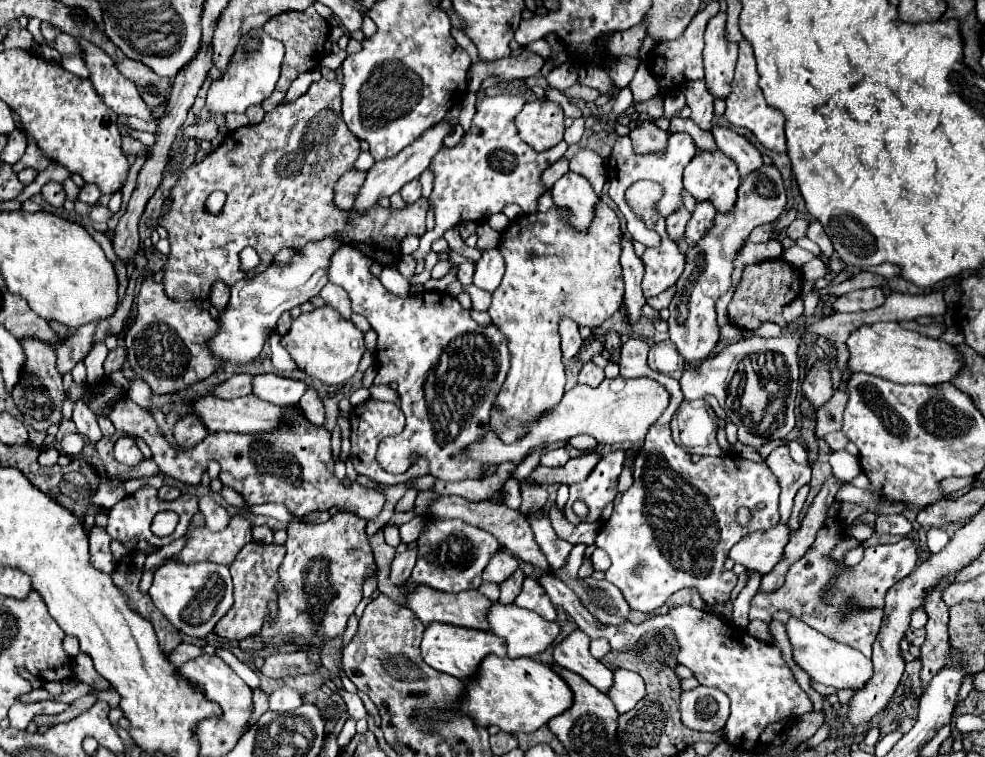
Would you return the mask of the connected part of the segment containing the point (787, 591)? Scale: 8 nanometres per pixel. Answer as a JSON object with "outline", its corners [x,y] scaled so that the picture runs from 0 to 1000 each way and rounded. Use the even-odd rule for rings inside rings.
{"outline":[[[841,686],[839,694],[830,701],[826,720],[820,725],[820,731],[808,741],[800,760],[798,760],[798,770],[794,778],[786,781],[786,783],[770,783],[763,794],[763,804],[759,818],[772,818],[776,823],[784,820],[784,810],[788,807],[802,807],[808,818],[816,820],[818,826],[826,828],[828,834],[841,839],[843,844],[851,844],[853,849],[865,852],[867,857],[871,857],[873,863],[877,863],[879,868],[885,865],[885,849],[893,834],[895,826],[895,804],[887,804],[887,810],[873,810],[871,804],[861,804],[861,794],[857,794],[857,789],[847,789],[845,797],[839,797],[839,773],[849,762],[849,744],[843,736],[845,723],[851,717],[851,712],[859,704],[859,699],[847,686]]]}

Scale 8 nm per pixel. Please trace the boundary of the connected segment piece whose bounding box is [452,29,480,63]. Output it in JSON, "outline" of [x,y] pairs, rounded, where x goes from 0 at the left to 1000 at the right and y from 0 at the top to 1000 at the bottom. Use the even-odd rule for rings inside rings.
{"outline":[[[459,38],[459,49],[461,49],[461,54],[463,54],[467,62],[471,62],[471,65],[475,67],[475,73],[479,75],[479,81],[481,81],[481,83],[485,83],[485,81],[487,81],[487,75],[485,75],[485,67],[483,67],[481,57],[475,52],[475,46],[473,46],[471,41],[467,41],[467,38]]]}

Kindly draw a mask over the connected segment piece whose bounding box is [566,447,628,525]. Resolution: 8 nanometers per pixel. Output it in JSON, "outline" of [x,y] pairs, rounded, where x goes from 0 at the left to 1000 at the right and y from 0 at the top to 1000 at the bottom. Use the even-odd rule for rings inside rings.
{"outline":[[[636,590],[634,593],[623,593],[615,601],[611,601],[611,606],[607,609],[607,614],[601,620],[601,625],[589,635],[583,638],[579,643],[579,659],[575,664],[575,686],[583,694],[587,694],[589,688],[597,688],[603,691],[609,686],[611,672],[615,670],[615,664],[623,662],[625,651],[627,651],[627,630],[631,625],[634,609],[636,609]],[[583,662],[593,662],[597,670],[597,680],[595,686],[587,683],[581,672]]]}

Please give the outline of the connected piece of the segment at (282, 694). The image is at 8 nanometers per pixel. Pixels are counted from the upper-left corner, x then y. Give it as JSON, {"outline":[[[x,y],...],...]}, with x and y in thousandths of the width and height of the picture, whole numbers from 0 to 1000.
{"outline":[[[282,908],[272,918],[272,931],[274,931],[274,939],[292,942],[296,937],[303,937],[307,931],[307,923],[309,923],[309,918],[301,910]]]}

